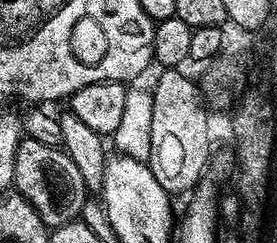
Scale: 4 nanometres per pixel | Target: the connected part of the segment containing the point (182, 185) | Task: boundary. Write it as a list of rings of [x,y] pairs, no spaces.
[[[164,68],[156,78],[152,91],[152,115],[150,116],[150,144],[146,161],[154,180],[170,196],[187,195],[193,191],[210,166],[212,154],[212,130],[208,127],[206,103],[202,90],[180,68]]]

